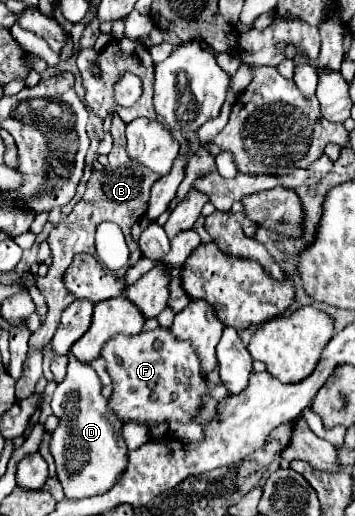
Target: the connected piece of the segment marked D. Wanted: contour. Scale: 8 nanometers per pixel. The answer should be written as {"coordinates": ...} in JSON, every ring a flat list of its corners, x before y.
{"coordinates":[[71,354,67,356,67,374,57,384,51,402,53,414,61,418,59,428,51,434,51,454,55,458,65,498,83,500,103,494,111,488,111,484,115,484,115,478,119,478,127,466,127,446,121,438,123,424,115,420,115,412,107,408,107,398,101,396,101,382,97,374,89,364,79,362]]}

